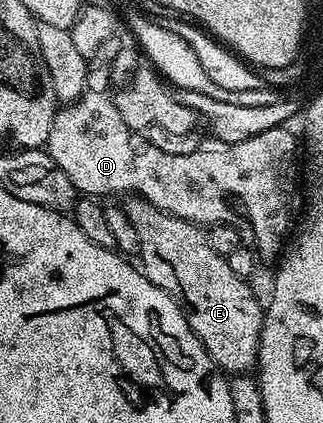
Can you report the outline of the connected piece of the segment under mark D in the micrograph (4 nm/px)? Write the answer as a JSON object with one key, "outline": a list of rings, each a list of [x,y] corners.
{"outline":[[[87,91],[82,94],[80,99],[63,104],[59,108],[58,112],[55,113],[52,119],[52,131],[48,131],[48,139],[44,146],[47,153],[49,153],[52,159],[56,159],[56,163],[60,167],[60,171],[64,171],[64,175],[70,184],[74,186],[75,190],[79,194],[89,195],[91,198],[103,199],[109,193],[122,193],[121,195],[133,195],[135,197],[143,197],[148,203],[152,203],[152,207],[156,207],[160,211],[165,213],[171,213],[176,215],[180,219],[190,221],[192,224],[199,227],[209,227],[216,225],[227,220],[226,217],[226,197],[235,197],[240,204],[243,205],[245,216],[249,217],[252,227],[258,233],[259,238],[263,242],[267,241],[268,244],[274,245],[278,241],[278,236],[281,233],[289,234],[290,229],[290,204],[294,201],[294,184],[299,184],[300,181],[300,141],[298,141],[293,132],[283,127],[276,129],[269,129],[264,131],[260,135],[252,135],[252,139],[244,139],[240,143],[232,143],[231,145],[224,144],[221,148],[216,151],[212,151],[205,147],[199,147],[199,149],[191,148],[189,151],[184,153],[169,153],[168,151],[160,151],[160,147],[153,140],[145,141],[141,132],[134,132],[128,127],[128,124],[124,123],[124,120],[120,117],[120,112],[117,111],[114,106],[114,98],[108,92],[106,93],[93,93],[93,91]]]}

